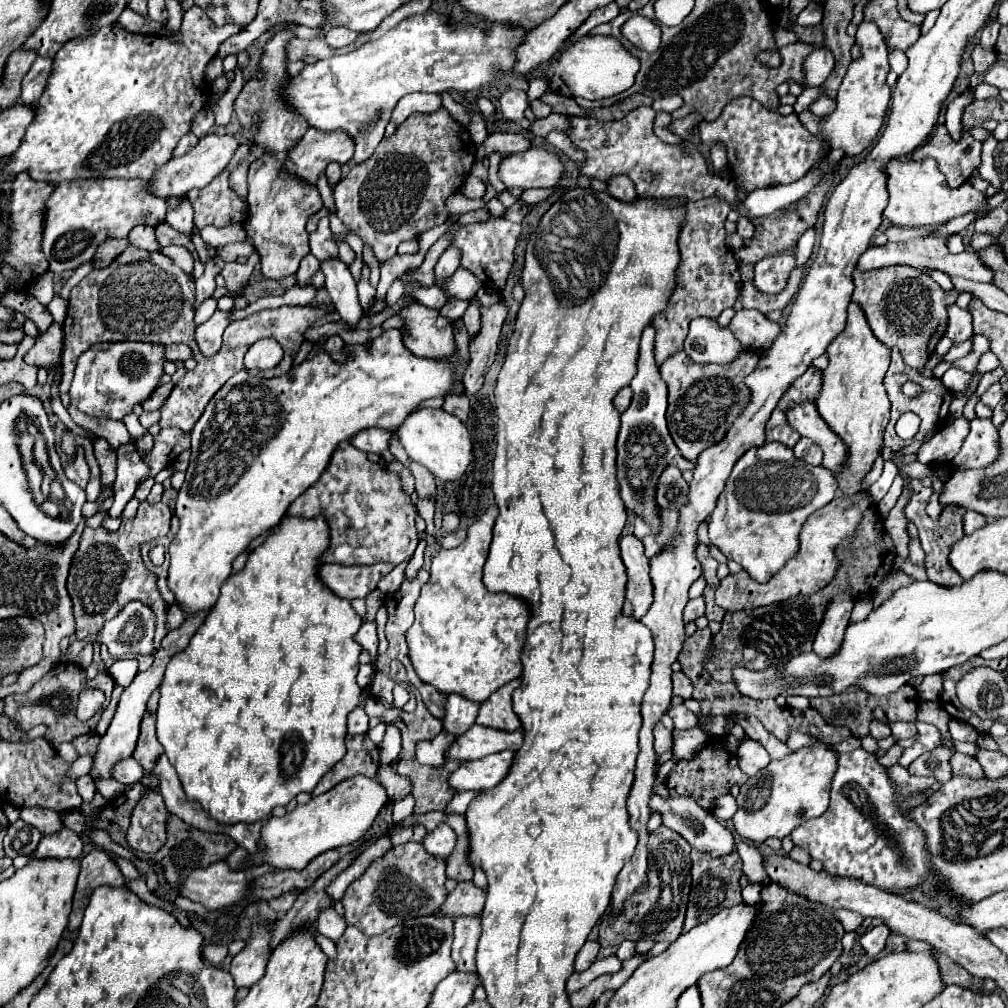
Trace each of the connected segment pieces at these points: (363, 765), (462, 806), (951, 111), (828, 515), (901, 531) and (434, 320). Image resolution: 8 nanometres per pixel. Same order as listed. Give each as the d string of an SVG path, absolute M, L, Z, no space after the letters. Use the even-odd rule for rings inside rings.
M348 735L346 737L346 755L342 761L338 761L316 785L312 795L322 795L324 791L330 791L340 781L354 777L354 775L366 775L370 779L376 777L378 765L380 765L380 749L370 741L368 735Z
M462 791L462 793L454 793L452 801L448 803L448 807L444 809L446 815L464 815L466 807L470 805L470 801L476 797L476 791Z
M970 87L970 91L956 97L947 106L945 115L945 125L953 139L960 139L962 131L962 114L966 106L974 100L974 88Z
M858 493L852 499L832 499L828 505L818 509L808 517L808 521L802 525L800 531L800 549L796 557L792 557L780 573L776 573L768 583L754 581L746 571L740 571L736 575L728 575L720 581L716 589L716 605L720 605L724 611L746 611L756 607L766 607L776 601L784 601L796 595L812 595L828 581L832 581L838 561L834 559L834 549L848 537L854 537L858 523L862 521L864 509L870 507L870 499L866 493Z
M904 489L898 503L894 505L894 509L888 513L884 525L886 525L886 531L888 535L892 537L894 541L894 547L896 547L896 553L902 555L902 557L908 557L908 531L906 531L906 517L904 517L904 505L908 503L908 497L910 497L910 491Z
M412 303L402 309L400 317L406 321L406 333L402 335L402 341L412 353L416 353L416 357L452 357L452 327L440 315L440 311L424 307L420 303Z

